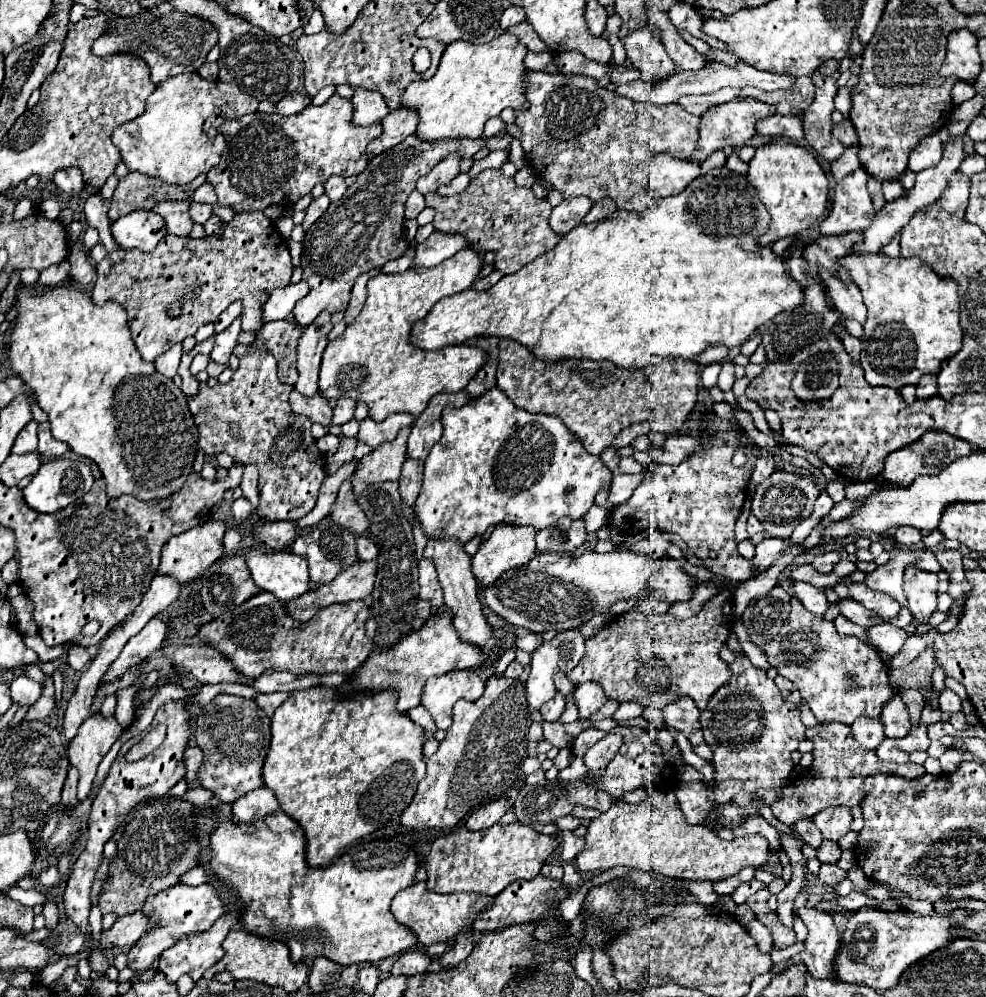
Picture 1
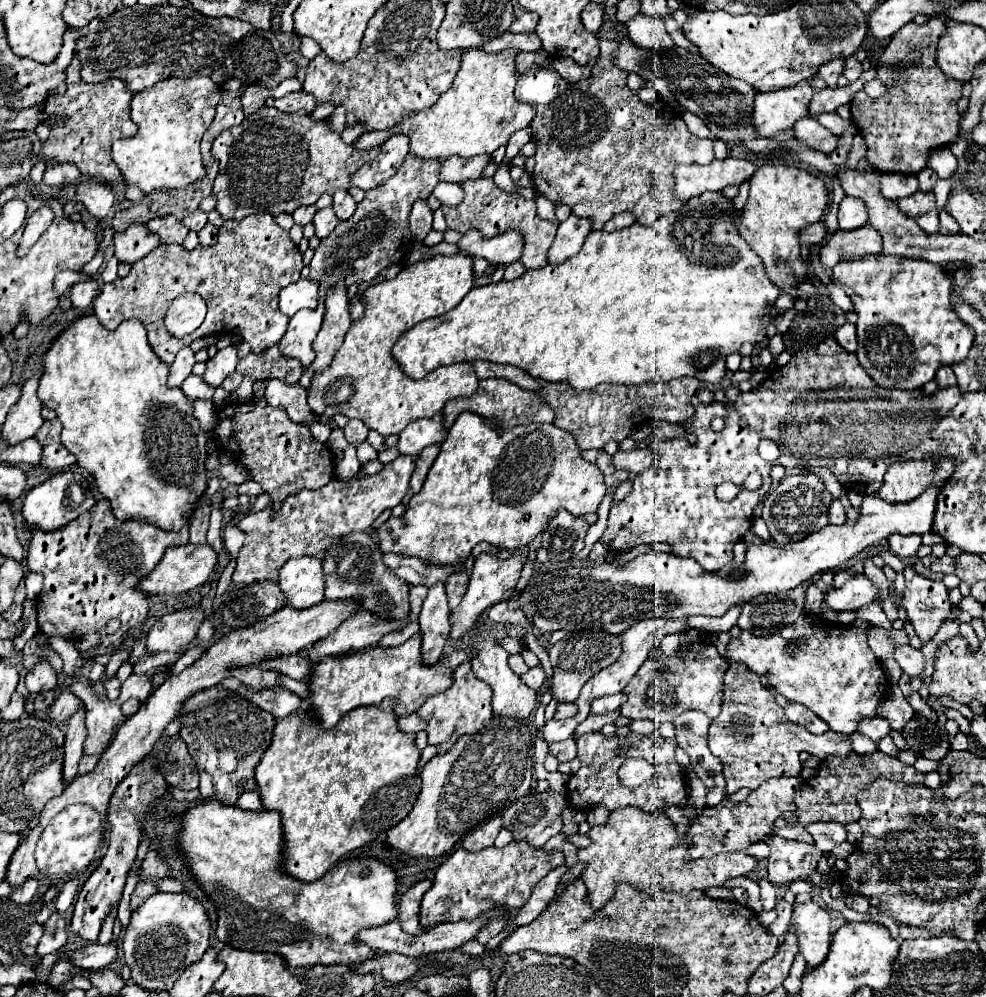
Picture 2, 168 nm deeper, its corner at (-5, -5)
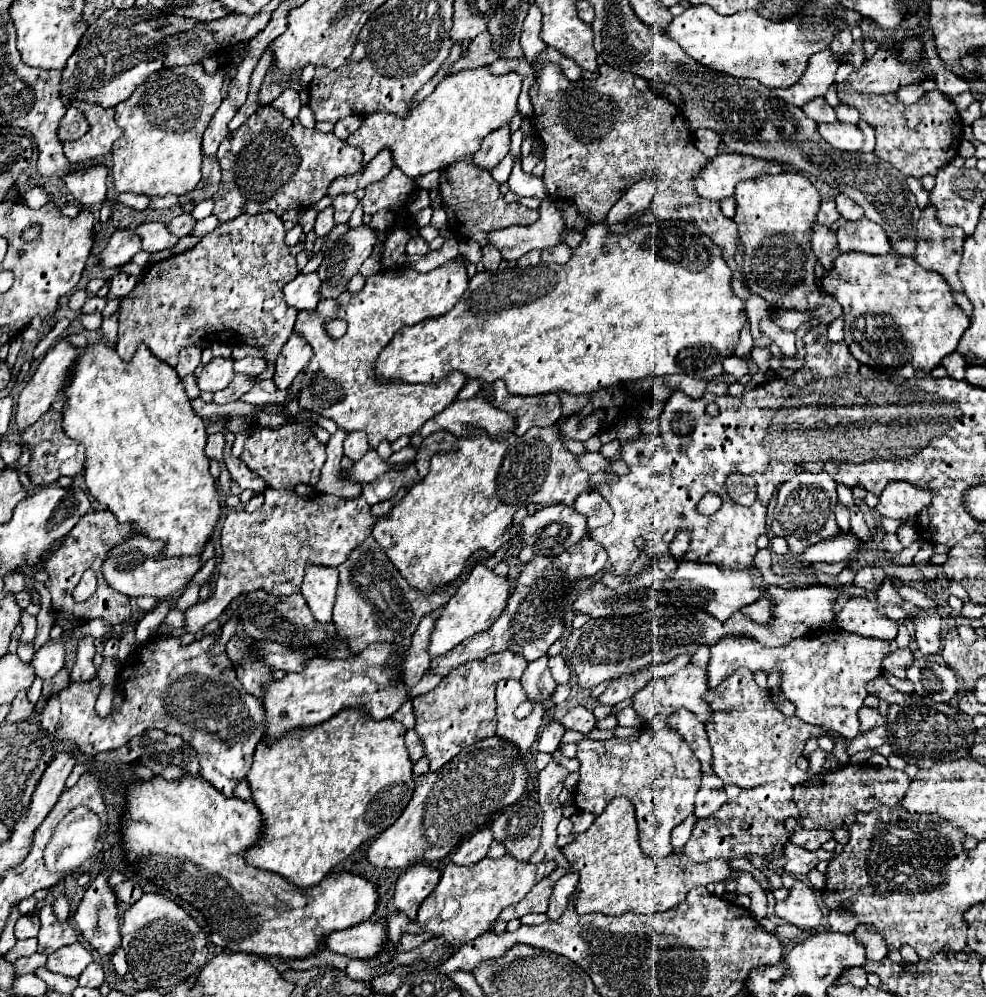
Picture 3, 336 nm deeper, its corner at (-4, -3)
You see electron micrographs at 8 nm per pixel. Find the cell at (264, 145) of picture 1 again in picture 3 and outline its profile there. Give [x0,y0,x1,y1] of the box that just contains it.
[213,105,363,221]

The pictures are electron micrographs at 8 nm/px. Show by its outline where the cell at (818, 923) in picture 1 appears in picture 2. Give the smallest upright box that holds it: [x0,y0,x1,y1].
[792,901,830,969]

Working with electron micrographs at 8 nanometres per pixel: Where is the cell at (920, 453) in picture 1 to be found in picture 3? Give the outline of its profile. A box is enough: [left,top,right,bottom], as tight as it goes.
[875,483,931,519]

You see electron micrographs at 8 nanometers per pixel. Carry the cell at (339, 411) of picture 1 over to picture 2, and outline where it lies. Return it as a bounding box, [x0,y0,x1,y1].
[344,419,368,445]

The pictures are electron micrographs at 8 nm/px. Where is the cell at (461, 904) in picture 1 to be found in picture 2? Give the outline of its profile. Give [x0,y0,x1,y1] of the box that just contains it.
[398,879,432,935]

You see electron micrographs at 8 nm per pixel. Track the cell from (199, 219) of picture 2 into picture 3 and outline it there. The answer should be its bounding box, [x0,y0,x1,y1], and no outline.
[167,213,195,237]

